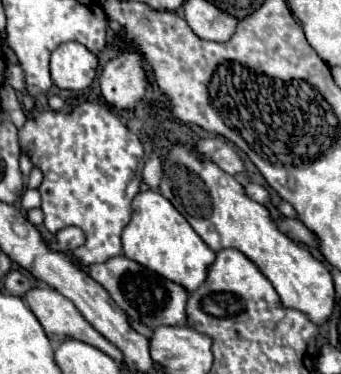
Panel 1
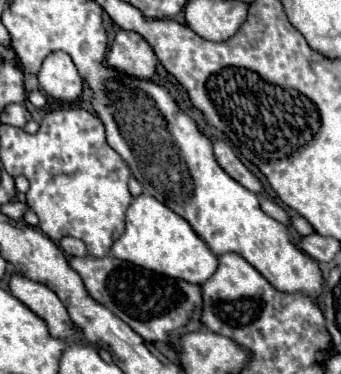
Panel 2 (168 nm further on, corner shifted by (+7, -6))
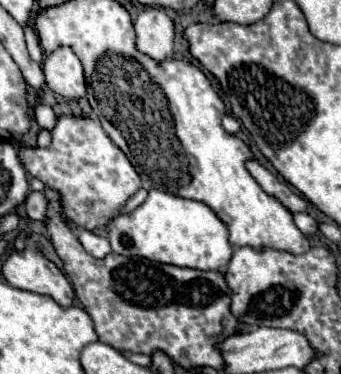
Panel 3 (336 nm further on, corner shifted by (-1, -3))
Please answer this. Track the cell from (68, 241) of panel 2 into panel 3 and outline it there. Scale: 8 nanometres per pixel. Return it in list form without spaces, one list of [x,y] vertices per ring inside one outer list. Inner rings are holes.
[[[76,229],[76,233],[78,233],[78,239],[80,239],[82,247],[84,247],[92,257],[104,259],[104,257],[112,251],[112,247],[110,247],[110,243],[108,243],[106,237],[98,237],[98,235],[94,235],[94,233],[86,231],[86,229]]]

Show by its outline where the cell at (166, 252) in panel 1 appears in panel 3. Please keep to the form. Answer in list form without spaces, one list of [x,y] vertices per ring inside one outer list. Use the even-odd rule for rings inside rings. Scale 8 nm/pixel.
[[[150,189],[146,201],[132,213],[122,213],[110,221],[108,241],[118,255],[146,257],[150,261],[200,271],[224,271],[232,257],[228,227],[206,203],[176,197],[158,189]]]

